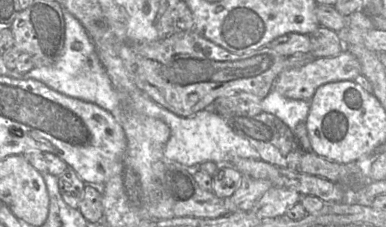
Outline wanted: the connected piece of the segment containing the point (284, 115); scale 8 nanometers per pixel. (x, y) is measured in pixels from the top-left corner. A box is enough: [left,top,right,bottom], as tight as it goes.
[261,88,309,131]

